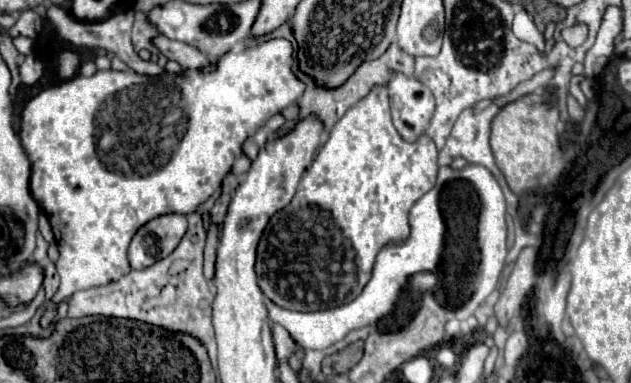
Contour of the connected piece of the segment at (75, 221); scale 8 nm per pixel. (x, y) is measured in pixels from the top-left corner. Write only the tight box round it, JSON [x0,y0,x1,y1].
[18,38,304,306]

